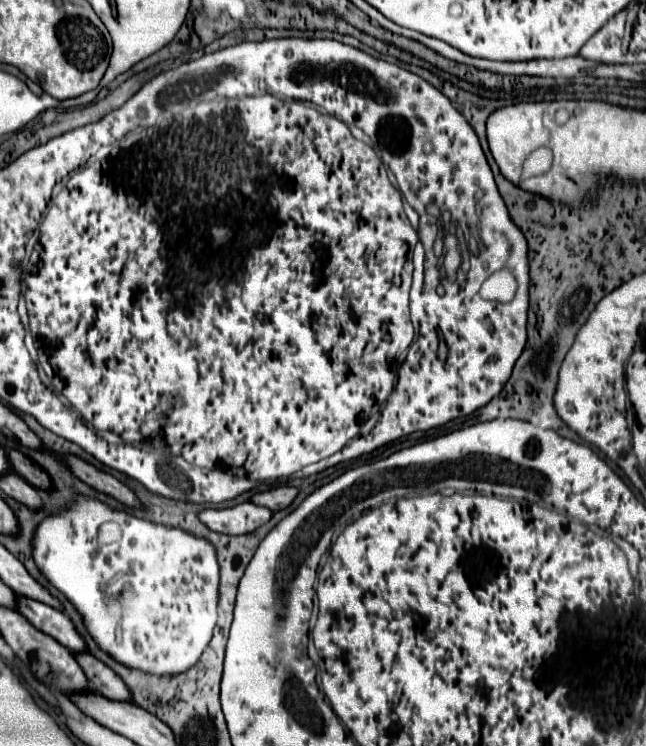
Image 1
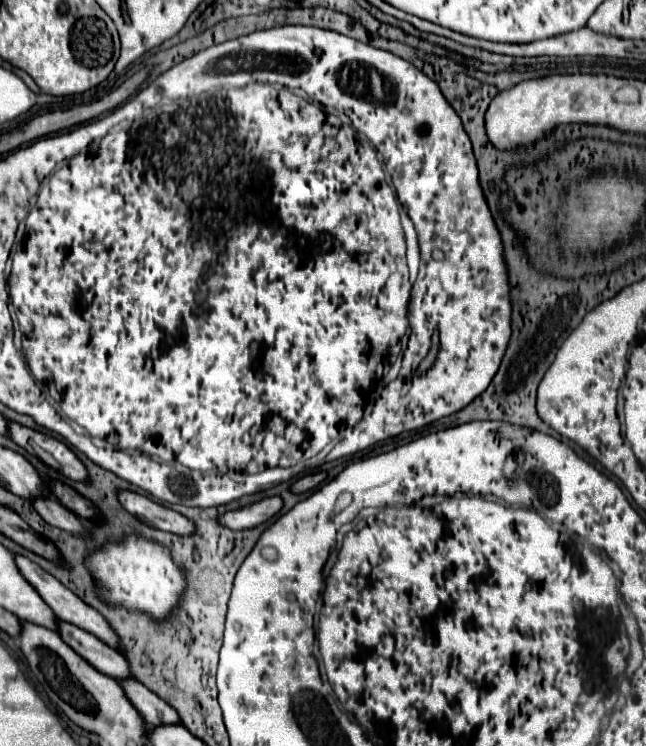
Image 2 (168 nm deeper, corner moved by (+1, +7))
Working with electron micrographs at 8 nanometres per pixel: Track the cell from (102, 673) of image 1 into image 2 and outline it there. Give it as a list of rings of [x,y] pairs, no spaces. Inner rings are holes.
[[[129,678],[121,682],[125,694],[133,702],[133,706],[143,714],[147,724],[151,728],[157,726],[169,726],[169,724],[181,724],[181,718],[173,706],[163,702],[157,694],[153,694],[149,688],[145,688],[141,682]]]

